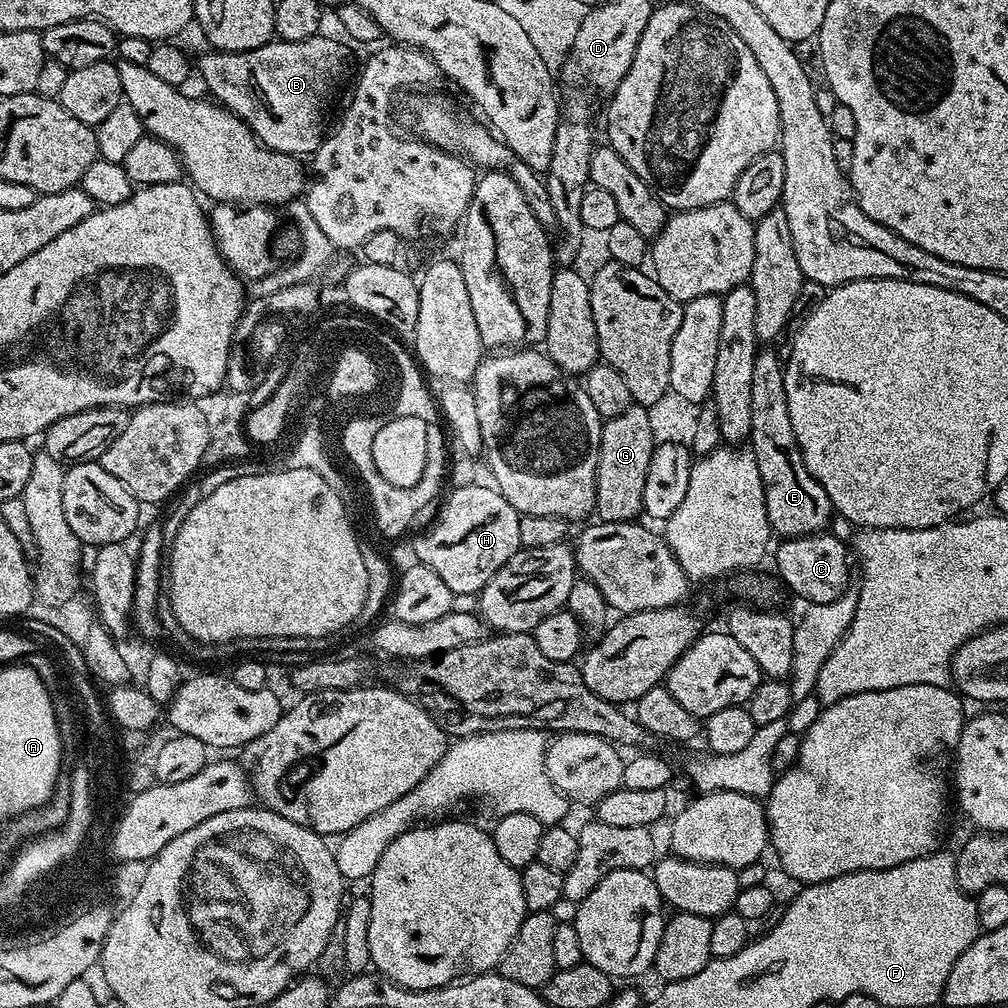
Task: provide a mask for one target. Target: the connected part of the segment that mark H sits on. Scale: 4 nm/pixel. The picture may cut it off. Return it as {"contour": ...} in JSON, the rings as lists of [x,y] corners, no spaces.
{"contour":[[[475,482],[465,488],[452,488],[443,497],[432,523],[413,539],[417,539],[412,544],[416,555],[413,557],[430,566],[457,597],[475,597],[498,574],[500,567],[520,551],[520,517],[495,487]]]}

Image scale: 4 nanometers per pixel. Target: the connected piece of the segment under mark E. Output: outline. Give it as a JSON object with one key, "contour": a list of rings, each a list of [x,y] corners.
{"contour":[[[764,346],[754,358],[754,374],[750,378],[750,451],[757,460],[758,471],[765,488],[766,514],[769,516],[771,531],[780,538],[794,536],[814,536],[829,527],[828,519],[834,516],[834,509],[826,490],[806,470],[798,438],[794,438],[794,426],[790,422],[790,406],[786,406],[786,382],[784,381],[784,364],[775,347]]]}

